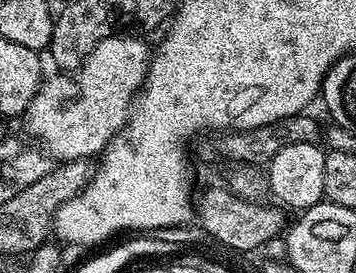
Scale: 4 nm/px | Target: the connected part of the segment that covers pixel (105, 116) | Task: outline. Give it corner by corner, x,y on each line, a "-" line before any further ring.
132,33
106,37
94,45
79,71
52,73
56,75
49,74
41,82
38,93
34,93
34,101
30,101
22,116
22,122
28,126
33,135
31,138
43,145
53,160
91,160
92,155
99,156
123,132
153,57
150,47
148,51
140,39
143,38

